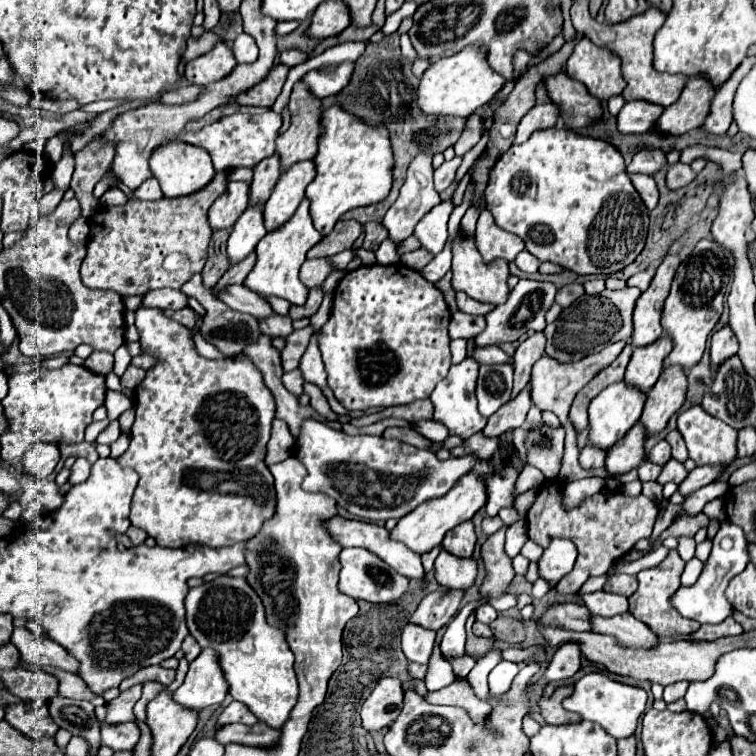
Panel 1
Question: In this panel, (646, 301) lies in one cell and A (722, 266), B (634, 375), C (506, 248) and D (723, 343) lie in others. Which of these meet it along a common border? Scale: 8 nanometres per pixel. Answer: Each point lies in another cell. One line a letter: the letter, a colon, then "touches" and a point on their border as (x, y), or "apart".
A: touches (666, 298)
B: touches (649, 343)
C: apart
D: apart

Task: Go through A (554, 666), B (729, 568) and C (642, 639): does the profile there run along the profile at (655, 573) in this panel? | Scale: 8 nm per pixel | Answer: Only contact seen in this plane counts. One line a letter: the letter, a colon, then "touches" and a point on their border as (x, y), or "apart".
A: apart
B: touches (678, 610)
C: touches (643, 622)

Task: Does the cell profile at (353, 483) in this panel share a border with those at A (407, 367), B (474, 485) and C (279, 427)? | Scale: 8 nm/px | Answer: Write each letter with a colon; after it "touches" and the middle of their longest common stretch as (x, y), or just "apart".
A: apart
B: touches (440, 496)
C: touches (294, 446)

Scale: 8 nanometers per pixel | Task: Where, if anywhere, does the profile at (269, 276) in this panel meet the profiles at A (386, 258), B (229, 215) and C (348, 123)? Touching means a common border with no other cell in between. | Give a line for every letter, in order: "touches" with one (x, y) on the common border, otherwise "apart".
A: apart
B: apart
C: touches (311, 217)

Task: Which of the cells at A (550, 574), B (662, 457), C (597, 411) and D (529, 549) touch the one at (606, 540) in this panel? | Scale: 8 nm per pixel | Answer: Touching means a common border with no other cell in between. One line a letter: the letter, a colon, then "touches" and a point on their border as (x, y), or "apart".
A: touches (576, 558)
B: apart
C: apart
D: touches (535, 543)

